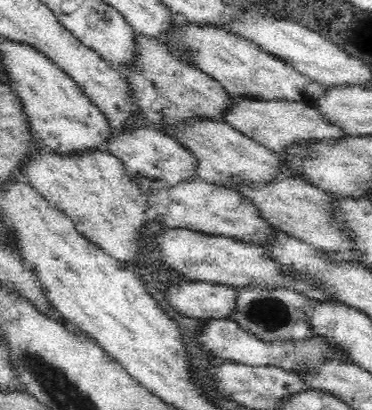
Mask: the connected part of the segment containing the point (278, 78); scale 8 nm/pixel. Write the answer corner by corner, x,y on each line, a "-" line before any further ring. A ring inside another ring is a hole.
181,16
178,23
186,25
185,33
180,39
184,39
185,45
189,47
188,51
192,51
199,70
219,81
233,98
242,96
263,102
285,100
312,105
328,94
329,87
305,76
305,73
297,72
293,65
287,64
271,51
259,48
254,42
231,34
223,28
187,22

